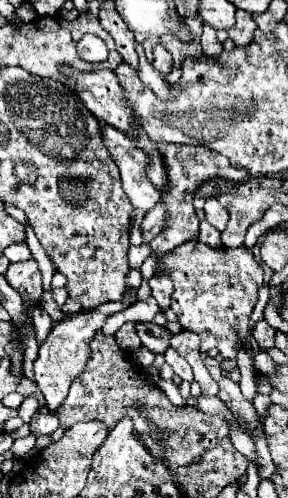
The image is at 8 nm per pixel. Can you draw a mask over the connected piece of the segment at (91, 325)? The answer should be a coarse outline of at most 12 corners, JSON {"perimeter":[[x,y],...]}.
{"perimeter":[[109,302],[67,318],[39,344],[33,364],[49,410],[85,370],[89,342],[105,318]]}

